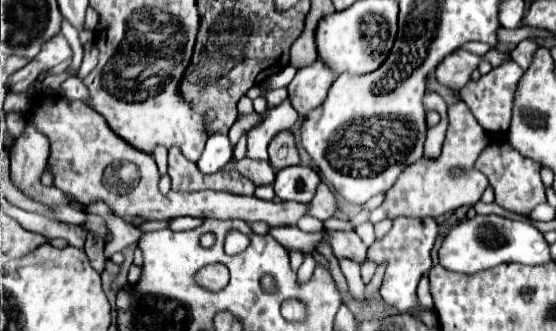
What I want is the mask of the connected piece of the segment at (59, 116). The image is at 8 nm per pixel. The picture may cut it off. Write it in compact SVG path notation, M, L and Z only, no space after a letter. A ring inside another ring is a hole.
M38 93L30 109L30 121L36 125L36 129L40 129L42 135L48 135L50 141L48 169L52 173L54 185L64 193L72 195L84 207L96 201L104 201L126 223L132 223L136 217L174 219L180 215L190 215L202 219L204 217L242 219L246 223L264 221L268 223L268 227L278 227L278 225L296 225L296 221L308 213L308 205L304 203L262 201L256 197L244 197L226 191L196 191L196 193L170 191L168 195L162 195L158 191L160 175L152 155L136 151L118 135L114 135L104 117L82 101L72 101L62 95ZM130 165L132 167L136 165L138 179L130 177Z

